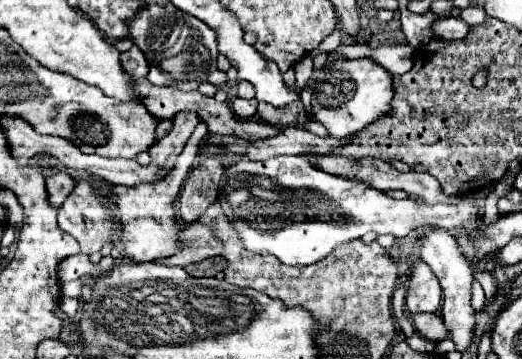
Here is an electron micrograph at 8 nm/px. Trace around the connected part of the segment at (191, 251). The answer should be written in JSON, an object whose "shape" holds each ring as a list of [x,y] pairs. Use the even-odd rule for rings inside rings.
{"shape":[[[192,223],[182,231],[180,243],[184,243],[184,247],[180,247],[180,251],[176,251],[176,255],[158,259],[156,263],[166,263],[168,267],[184,267],[186,263],[196,263],[208,257],[216,257],[222,253],[222,243],[214,237],[214,233],[200,225],[200,223]]]}

